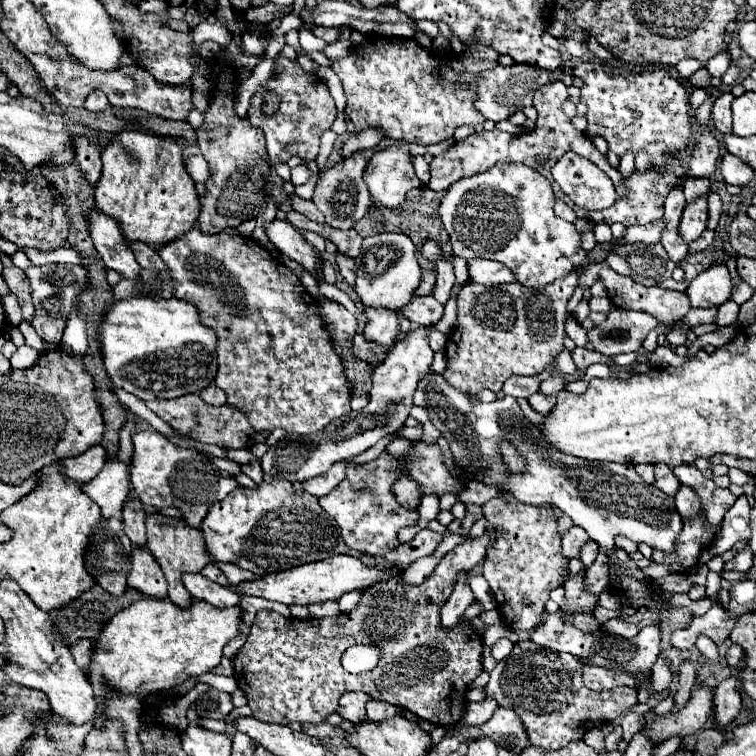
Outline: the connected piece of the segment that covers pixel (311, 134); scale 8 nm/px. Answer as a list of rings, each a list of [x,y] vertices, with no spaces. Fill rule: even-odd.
[[[281,58],[281,72],[271,76],[265,85],[265,90],[259,90],[251,98],[251,106],[247,116],[253,120],[257,128],[263,130],[267,138],[267,154],[271,164],[287,162],[291,156],[299,156],[301,160],[315,160],[319,152],[319,138],[323,130],[329,130],[331,124],[337,118],[337,108],[335,100],[331,98],[325,82],[319,78],[319,82],[309,82],[311,76],[299,68],[299,64],[293,64],[285,58]],[[267,90],[275,92],[281,102],[279,110],[275,114],[265,114],[261,110],[263,106],[263,96]]]

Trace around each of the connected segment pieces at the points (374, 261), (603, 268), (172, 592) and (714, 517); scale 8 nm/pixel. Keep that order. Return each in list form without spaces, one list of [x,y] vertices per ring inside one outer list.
[[[383,232],[363,240],[363,250],[355,260],[357,278],[353,292],[357,294],[359,302],[365,308],[385,308],[385,310],[399,310],[413,298],[413,290],[419,286],[421,268],[417,262],[417,248],[405,234]]]
[[[589,262],[587,266],[583,266],[577,272],[579,272],[579,288],[581,290],[591,288],[599,280],[599,282],[605,284],[609,300],[613,302],[613,306],[625,308],[625,310],[649,312],[651,316],[655,316],[663,324],[677,324],[677,322],[681,322],[685,318],[685,314],[689,312],[689,308],[691,308],[689,306],[689,298],[683,292],[673,292],[673,290],[665,290],[665,288],[659,288],[659,286],[641,286],[641,284],[633,282],[631,278],[613,272],[609,268],[609,264],[605,264],[605,262]]]
[[[151,512],[145,520],[147,526],[147,548],[163,568],[163,574],[169,582],[169,600],[175,602],[177,606],[189,606],[191,604],[191,594],[185,590],[181,582],[183,572],[201,572],[203,566],[211,562],[209,554],[205,554],[205,540],[201,538],[201,530],[191,528],[183,520],[167,518],[159,512]]]
[[[693,464],[689,466],[677,466],[673,468],[675,476],[679,478],[681,484],[689,486],[701,500],[701,510],[705,516],[705,526],[707,528],[721,528],[723,516],[733,506],[737,500],[727,488],[715,486],[715,482],[707,480]]]

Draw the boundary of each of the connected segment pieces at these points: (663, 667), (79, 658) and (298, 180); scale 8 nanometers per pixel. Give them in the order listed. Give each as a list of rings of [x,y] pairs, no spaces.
[[[659,658],[653,666],[653,690],[655,692],[663,692],[671,682],[671,670],[669,666]]]
[[[79,640],[73,648],[73,658],[75,658],[75,664],[85,672],[89,674],[89,666],[91,666],[91,642],[89,640]]]
[[[303,162],[303,164],[299,164],[297,168],[293,168],[291,170],[291,182],[293,182],[293,186],[299,186],[299,184],[305,184],[307,180],[309,180],[309,176],[311,176],[311,170],[309,170],[309,166]]]

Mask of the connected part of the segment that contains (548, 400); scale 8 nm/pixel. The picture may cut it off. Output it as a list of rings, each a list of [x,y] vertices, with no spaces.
[[[539,392],[529,398],[529,404],[533,406],[533,410],[537,410],[541,414],[549,414],[549,410],[553,410],[555,402],[557,402],[555,396],[545,396],[545,394],[539,394]]]

